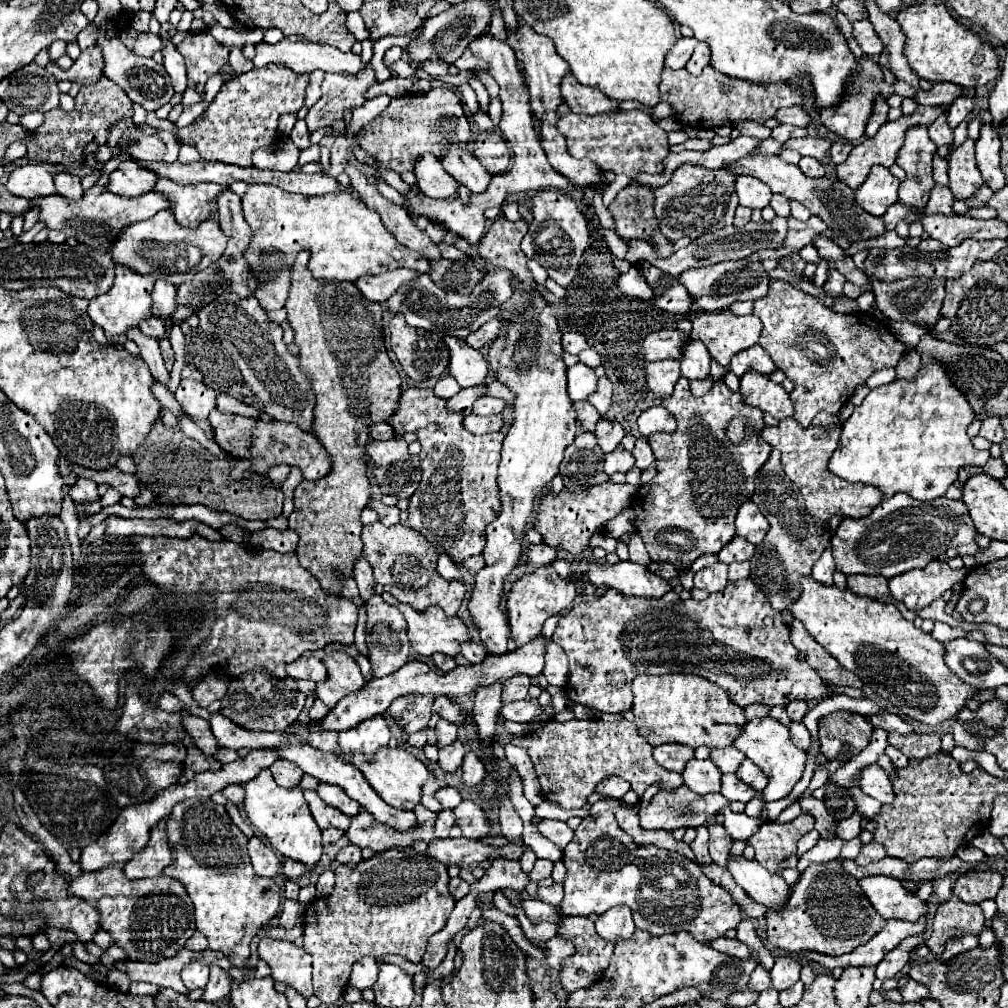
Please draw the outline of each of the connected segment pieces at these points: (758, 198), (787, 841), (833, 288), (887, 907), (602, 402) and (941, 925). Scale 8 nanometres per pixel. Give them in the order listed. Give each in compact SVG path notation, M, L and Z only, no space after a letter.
M739 175L735 179L735 191L739 197L739 205L751 207L751 209L767 207L771 201L771 195L773 195L765 183L761 183L759 179L749 177L749 175Z
M803 813L789 823L767 821L759 827L759 831L747 839L747 845L755 849L755 859L771 873L783 871L783 861L795 855L797 841L809 833L815 825L811 813Z
M831 269L827 281L821 285L821 289L823 289L823 293L829 295L833 301L845 299L845 295L843 295L843 283L845 283L845 277L843 277L837 269Z
M873 875L861 879L859 885L877 909L877 913L885 919L901 919L915 923L929 913L929 903L921 901L915 891L905 889L899 879Z
M599 377L599 379L597 379L597 391L593 391L593 393L587 397L587 401L589 401L601 415L605 415L605 411L609 409L609 403L611 403L611 393L613 393L611 381L609 381L607 377Z
M951 897L949 901L943 901L937 907L935 921L933 921L933 931L925 939L925 945L933 953L943 953L947 939L953 937L963 937L967 933L979 935L985 927L985 917L981 907L971 907L967 903L961 903L961 899Z

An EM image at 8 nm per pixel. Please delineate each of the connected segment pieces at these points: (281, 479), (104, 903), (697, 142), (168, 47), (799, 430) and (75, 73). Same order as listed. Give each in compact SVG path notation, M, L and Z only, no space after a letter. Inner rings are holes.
M273 465L267 472L267 477L274 483L278 488L281 488L287 479L291 467L289 465Z
M117 863L73 879L69 883L69 895L81 897L99 909L101 929L113 937L115 945L119 945L131 961L157 963L165 957L173 957L195 933L193 903L185 887L165 875L155 879L127 879L123 865Z
M690 138L686 142L670 146L670 151L679 152L682 150L706 151L712 147L709 140Z
M171 41L165 43L165 47L161 49L161 53L163 53L163 65L165 65L165 71L169 73L175 91L177 91L177 93L183 93L185 87L187 87L187 75L185 75L185 63L183 63L183 57L179 55L179 51L175 49L175 45L173 45Z
M793 417L781 419L775 427L763 427L761 437L773 447L781 451L781 465L787 477L799 487L805 499L805 509L809 515L827 521L833 515L845 515L845 517L865 517L873 511L875 505L881 503L883 493L877 491L871 485L863 483L849 483L839 479L827 469L827 461L831 457L831 451L837 449L841 429L829 423L809 425L801 427Z
M97 45L85 49L81 53L81 57L67 69L59 69L57 63L47 63L45 67L47 71L51 71L51 75L55 75L57 81L71 81L71 83L79 83L79 85L91 85L95 83L101 75L103 75L103 57L101 57L101 51Z

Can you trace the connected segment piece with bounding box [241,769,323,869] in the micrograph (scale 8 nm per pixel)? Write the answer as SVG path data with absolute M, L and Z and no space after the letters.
M263 769L261 775L257 775L255 779L241 783L241 787L245 789L243 799L245 815L269 839L275 851L305 863L307 869L313 869L321 857L323 845L321 845L321 829L317 827L315 819L309 813L309 807L303 799L303 789L293 787L291 791L287 791L285 787L279 787L269 769Z

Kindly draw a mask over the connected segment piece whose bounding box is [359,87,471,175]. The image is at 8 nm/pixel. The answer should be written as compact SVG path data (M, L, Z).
M447 87L431 89L425 95L405 95L405 97L391 99L389 107L379 117L369 121L367 127L361 129L359 147L363 151L367 151L371 157L375 157L379 167L393 169L399 175L405 171L413 171L415 169L413 159L417 159L423 153L439 155L443 151L443 145L437 145L437 143L445 141L447 131L443 127L437 129L435 123L445 117L453 117L455 145L467 149L469 139L471 139L471 129L469 129L467 117L463 115L463 107L461 107L459 97L453 95L453 91Z

